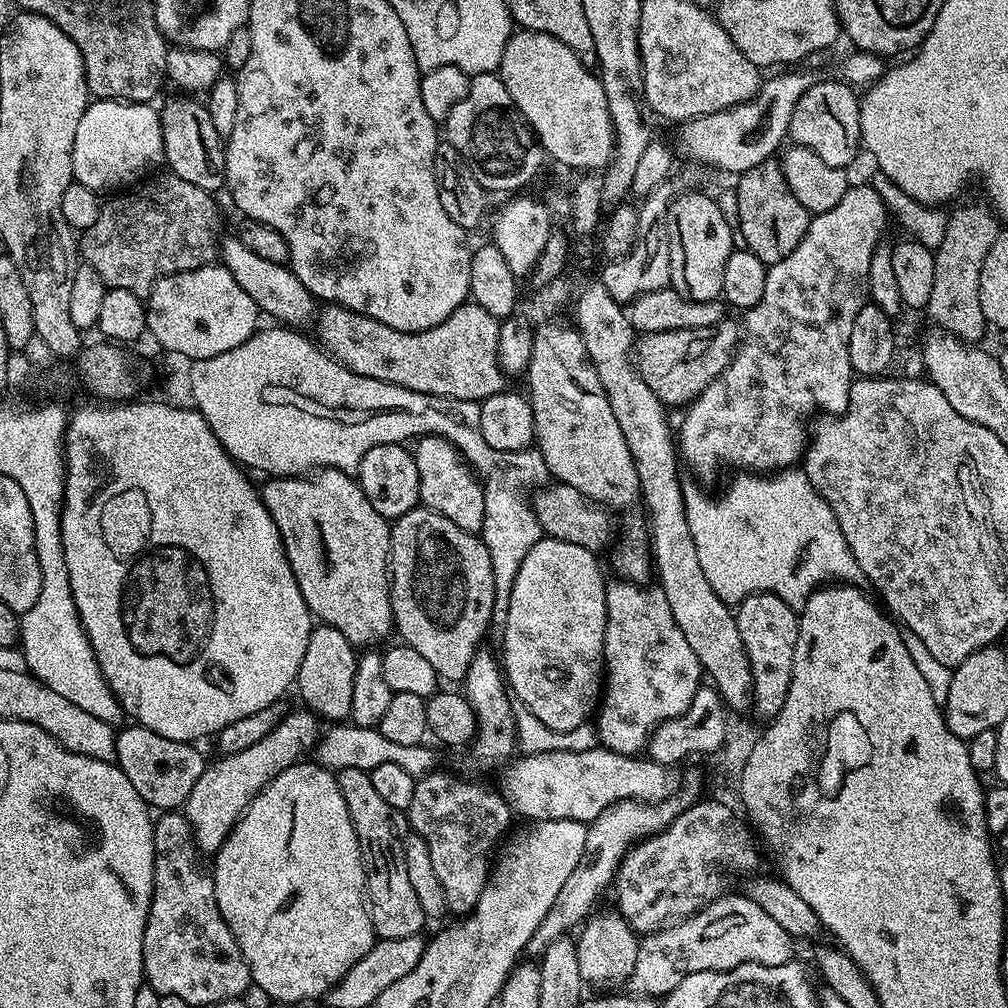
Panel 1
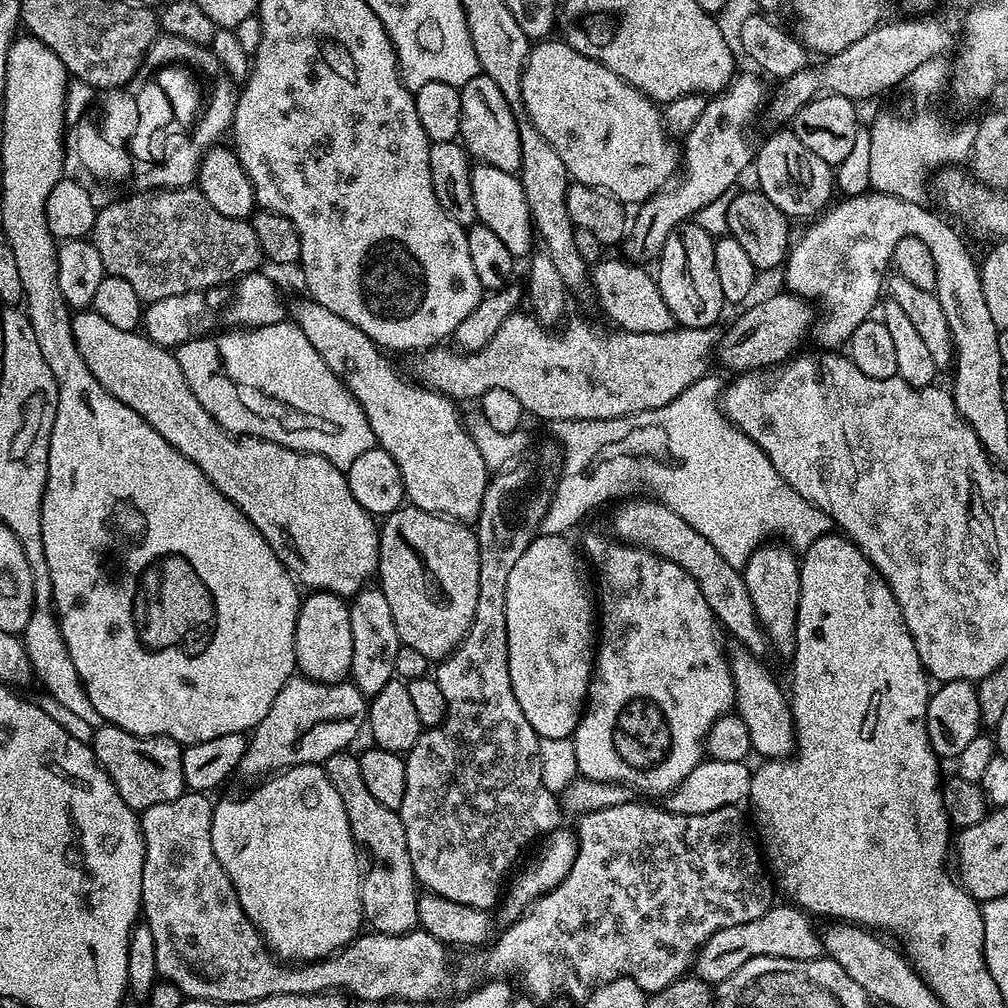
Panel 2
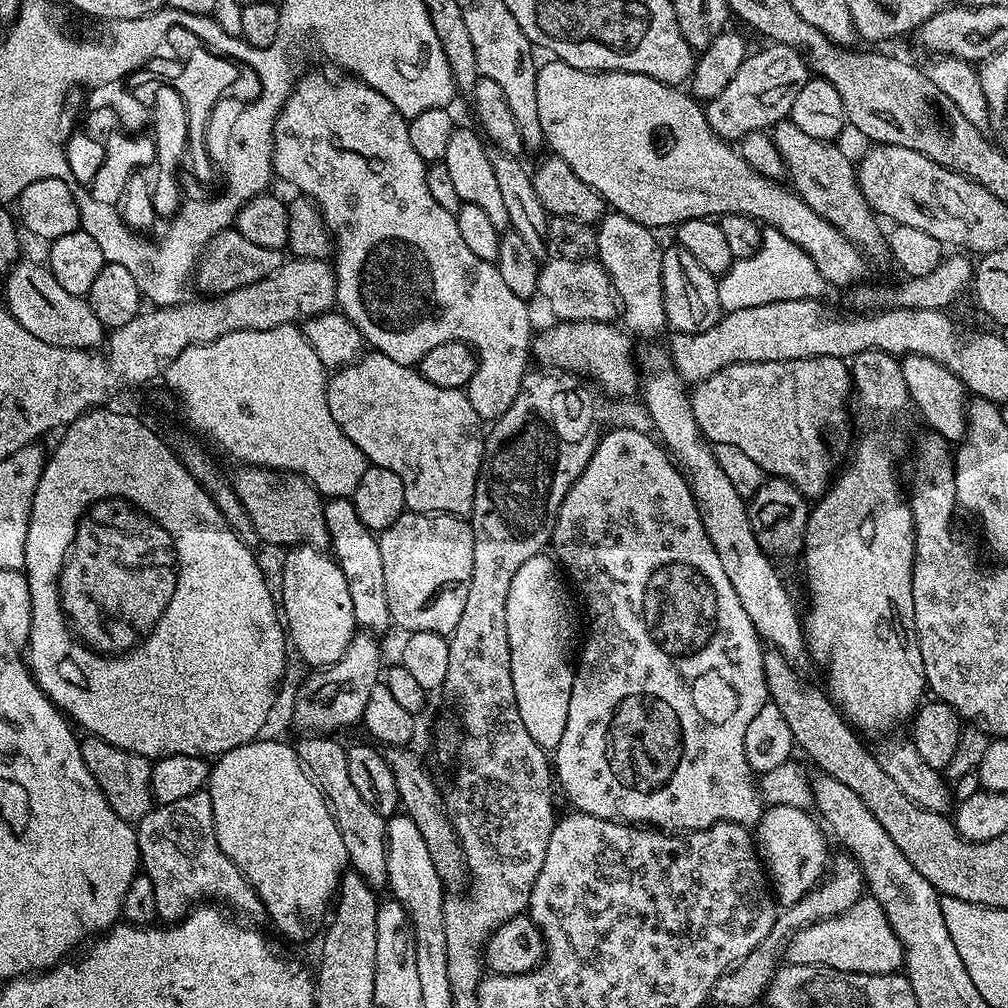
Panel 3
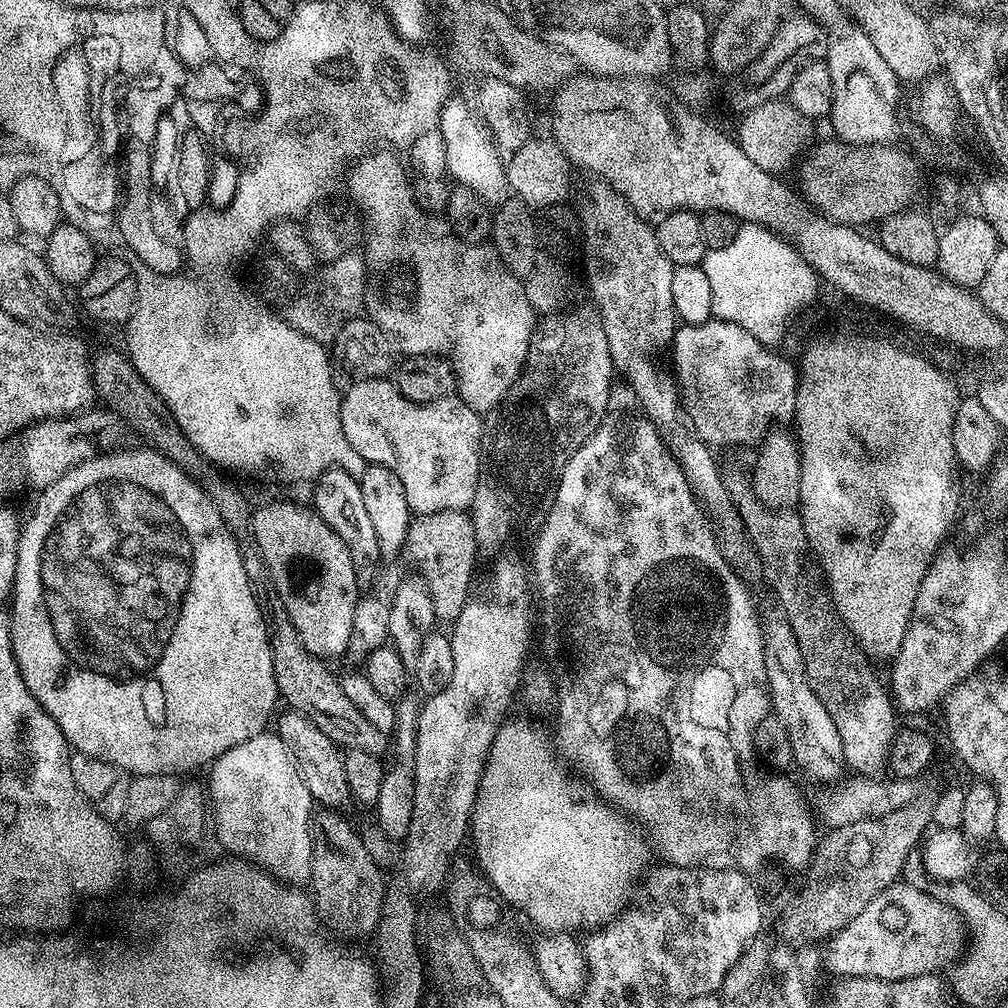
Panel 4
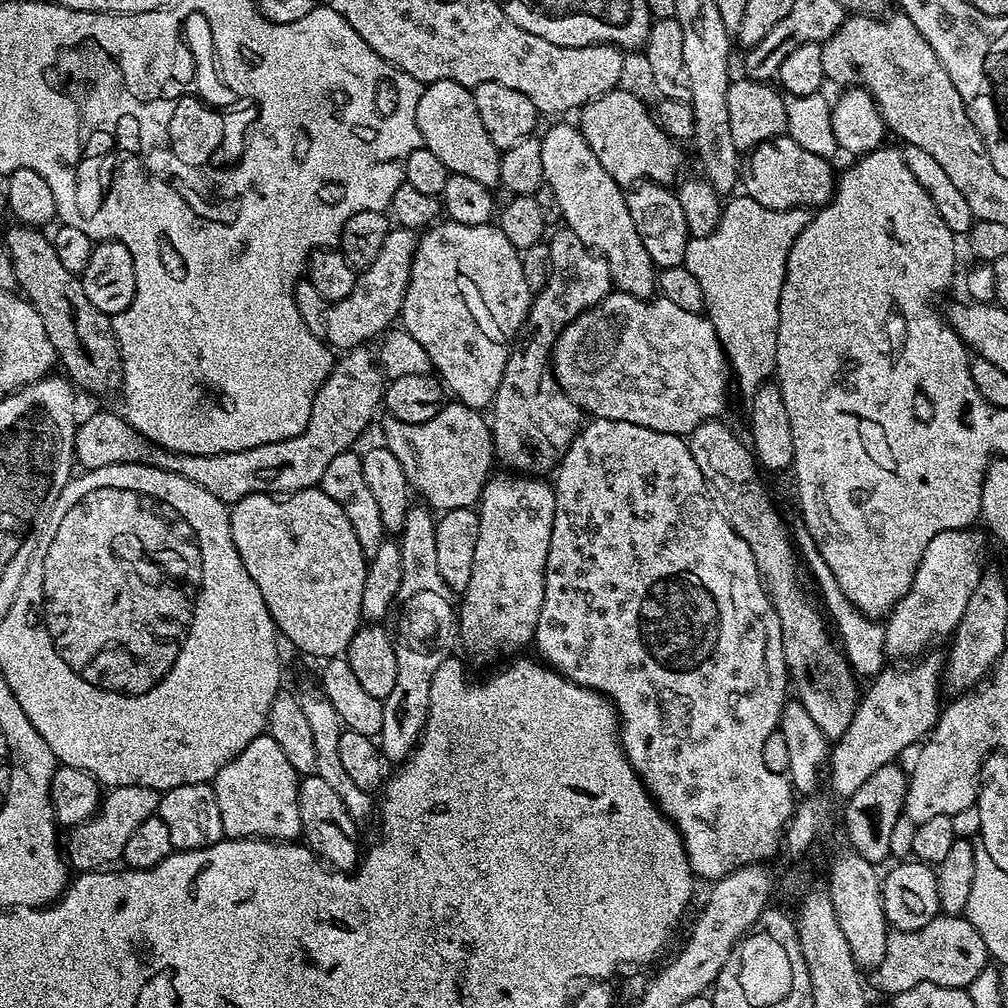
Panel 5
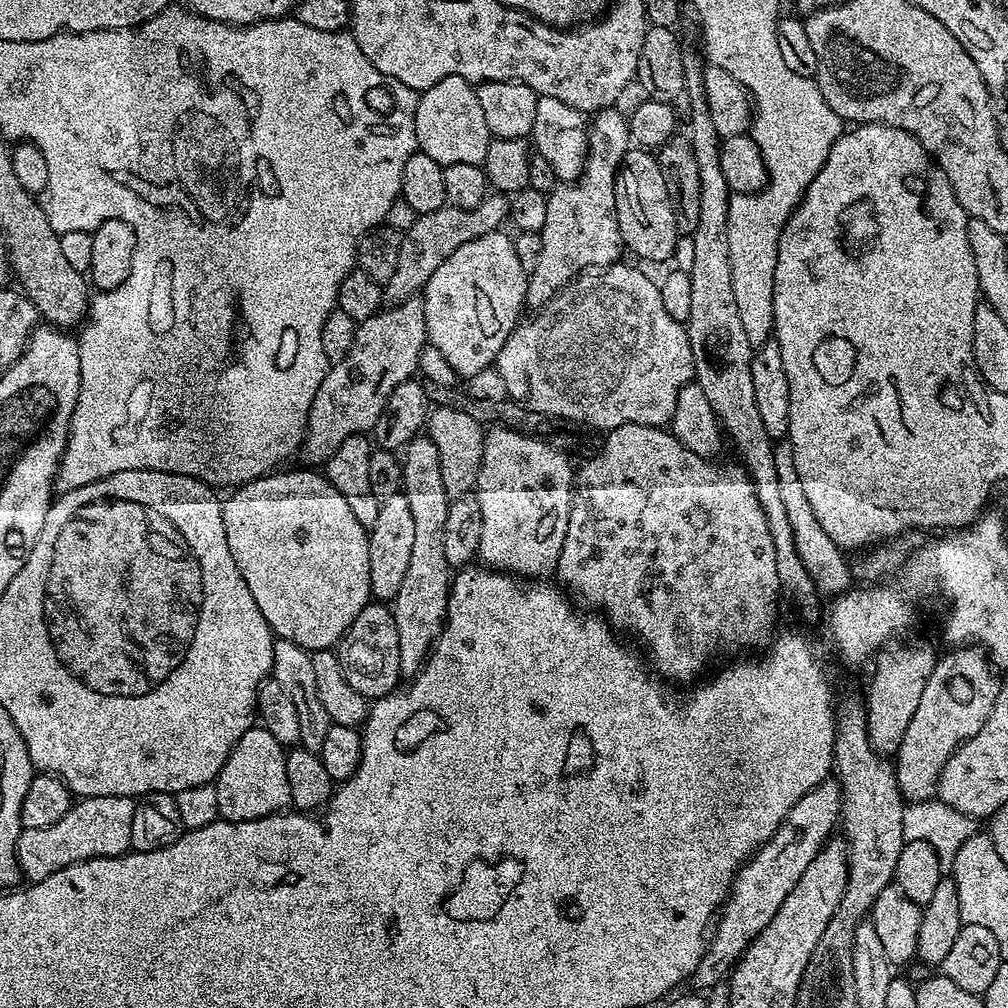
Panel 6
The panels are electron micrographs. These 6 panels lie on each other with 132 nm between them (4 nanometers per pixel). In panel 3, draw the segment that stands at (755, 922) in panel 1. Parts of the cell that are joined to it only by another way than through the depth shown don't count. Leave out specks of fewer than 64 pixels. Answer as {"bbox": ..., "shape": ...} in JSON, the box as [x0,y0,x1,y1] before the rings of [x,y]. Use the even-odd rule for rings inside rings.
{"bbox":[786,894,904,976],"shape":[[[864,894],[846,911],[798,929],[788,941],[786,960],[790,964],[822,964],[843,972],[887,976],[903,969],[904,947],[880,903],[871,894]]]}

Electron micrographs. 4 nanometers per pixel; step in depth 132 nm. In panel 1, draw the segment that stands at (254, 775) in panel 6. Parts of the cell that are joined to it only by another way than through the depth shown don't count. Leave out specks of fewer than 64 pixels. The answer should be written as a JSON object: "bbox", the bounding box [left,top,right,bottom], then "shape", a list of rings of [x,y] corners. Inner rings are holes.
{"bbox":[210,762,378,1004],"shape":[[[301,762],[290,765],[278,778],[274,778],[260,791],[240,821],[232,827],[232,833],[226,842],[214,854],[216,865],[211,865],[210,875],[214,882],[214,898],[218,902],[218,910],[230,926],[238,946],[248,963],[252,975],[252,984],[260,987],[268,996],[281,1000],[284,1004],[296,1004],[299,1000],[316,1000],[327,997],[328,991],[348,973],[350,966],[358,962],[358,958],[366,958],[378,939],[372,916],[368,913],[366,903],[366,881],[364,879],[364,858],[360,855],[360,843],[356,837],[354,826],[350,822],[350,814],[346,810],[346,802],[342,798],[342,790],[338,790],[335,775],[327,768],[321,768],[315,762]]]}

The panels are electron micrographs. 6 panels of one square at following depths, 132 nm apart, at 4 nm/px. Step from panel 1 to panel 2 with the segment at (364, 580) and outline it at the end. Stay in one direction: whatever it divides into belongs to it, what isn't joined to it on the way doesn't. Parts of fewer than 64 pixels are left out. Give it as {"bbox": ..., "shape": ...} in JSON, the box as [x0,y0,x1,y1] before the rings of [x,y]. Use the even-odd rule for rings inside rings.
{"bbox":[72,310,377,598],"shape":[[[91,310],[73,315],[72,333],[82,362],[100,385],[154,426],[174,450],[194,462],[219,492],[235,502],[305,589],[351,598],[377,575],[377,521],[358,506],[341,469],[318,454],[227,432],[194,398],[175,351],[155,344],[147,335],[118,330]]]}

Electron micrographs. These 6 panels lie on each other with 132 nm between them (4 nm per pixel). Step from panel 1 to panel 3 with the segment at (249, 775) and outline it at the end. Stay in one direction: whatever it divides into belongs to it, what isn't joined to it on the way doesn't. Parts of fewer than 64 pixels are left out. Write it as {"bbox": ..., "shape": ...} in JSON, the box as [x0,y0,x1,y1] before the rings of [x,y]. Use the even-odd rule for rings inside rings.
{"bbox":[292,630,381,734],"shape":[[[363,630],[353,636],[346,654],[328,668],[309,671],[296,705],[292,708],[292,720],[304,734],[336,734],[339,728],[359,725],[364,718],[366,704],[370,702],[370,690],[381,683],[380,644],[375,635]]]}

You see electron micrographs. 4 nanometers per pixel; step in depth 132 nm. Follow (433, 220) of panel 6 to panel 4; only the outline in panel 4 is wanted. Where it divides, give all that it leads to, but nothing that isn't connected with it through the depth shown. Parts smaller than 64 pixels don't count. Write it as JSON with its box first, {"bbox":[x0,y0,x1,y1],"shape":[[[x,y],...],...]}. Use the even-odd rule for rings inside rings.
{"bbox":[282,251,369,346],"shape":[[[359,251],[325,263],[282,308],[282,319],[294,330],[314,338],[325,346],[335,345],[346,322],[357,319],[365,311],[364,295],[368,289],[369,266]]]}

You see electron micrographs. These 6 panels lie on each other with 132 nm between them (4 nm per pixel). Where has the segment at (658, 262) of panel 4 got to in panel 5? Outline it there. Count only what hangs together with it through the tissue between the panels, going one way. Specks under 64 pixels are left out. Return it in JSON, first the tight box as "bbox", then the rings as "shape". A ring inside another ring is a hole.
{"bbox":[540,123,658,297],"shape":[[[575,123],[556,124],[540,140],[542,146],[542,170],[544,183],[554,190],[554,198],[558,198],[560,215],[563,223],[590,249],[603,256],[610,266],[612,283],[619,291],[631,296],[651,297],[658,288],[658,269],[656,263],[646,254],[646,246],[642,246],[642,238],[638,238],[638,230],[634,226],[634,218],[630,218],[628,198],[625,189],[606,174],[606,166],[598,160],[594,150],[588,144],[583,133]]]}

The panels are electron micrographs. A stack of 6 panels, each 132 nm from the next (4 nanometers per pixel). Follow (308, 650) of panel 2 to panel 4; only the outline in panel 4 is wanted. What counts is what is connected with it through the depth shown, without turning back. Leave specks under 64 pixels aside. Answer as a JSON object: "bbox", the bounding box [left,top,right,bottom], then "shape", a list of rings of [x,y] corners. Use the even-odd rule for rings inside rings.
{"bbox":[252,504,362,658],"shape":[[[268,504],[265,508],[257,507],[252,513],[252,537],[256,539],[260,553],[264,555],[264,561],[270,570],[270,578],[282,598],[282,606],[286,606],[286,614],[290,614],[290,622],[294,622],[294,627],[297,628],[298,634],[302,638],[302,646],[306,646],[306,650],[310,650],[310,654],[321,658],[343,657],[348,651],[350,634],[354,626],[354,606],[362,595],[362,585],[356,580],[354,562],[350,560],[350,550],[346,550],[346,542],[342,542],[342,538],[338,538],[338,534],[334,534],[334,530],[330,530],[330,526],[326,526],[326,522],[322,520],[315,510],[308,506],[303,508],[300,504]]]}

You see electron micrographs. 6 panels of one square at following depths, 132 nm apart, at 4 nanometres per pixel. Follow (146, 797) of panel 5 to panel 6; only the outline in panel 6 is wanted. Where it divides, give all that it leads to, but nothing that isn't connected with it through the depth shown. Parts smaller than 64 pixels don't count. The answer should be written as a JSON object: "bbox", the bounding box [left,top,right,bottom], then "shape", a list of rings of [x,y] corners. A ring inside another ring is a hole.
{"bbox":[16,796,137,882],"shape":[[[86,796],[77,799],[72,808],[66,810],[66,814],[62,814],[62,818],[58,818],[58,822],[54,822],[51,826],[46,826],[42,830],[24,828],[16,843],[16,851],[22,865],[23,875],[29,881],[35,882],[42,878],[50,878],[50,874],[83,860],[123,856],[132,847],[130,829],[134,823],[136,806],[137,801],[131,796]]]}

